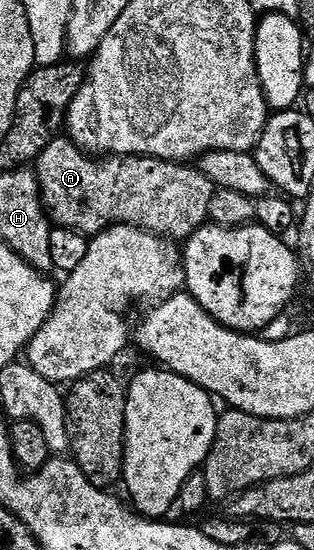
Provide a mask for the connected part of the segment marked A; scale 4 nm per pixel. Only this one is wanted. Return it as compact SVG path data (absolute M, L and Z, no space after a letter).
M60 134L45 146L45 150L35 161L33 169L39 179L40 198L48 220L56 228L68 228L86 238L104 232L114 224L128 224L155 236L185 242L198 228L210 221L209 206L217 191L215 183L198 167L187 162L158 160L152 156L104 155L96 159L82 148L78 148L66 135Z

